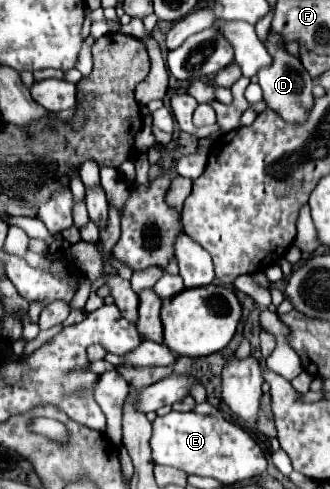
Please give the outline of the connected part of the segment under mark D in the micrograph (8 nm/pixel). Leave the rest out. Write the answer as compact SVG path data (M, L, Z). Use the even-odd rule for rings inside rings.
M269 29L265 47L271 53L273 61L271 61L271 65L259 69L257 83L263 89L263 99L265 99L267 107L273 109L273 111L277 111L279 115L283 115L283 119L289 119L289 123L297 123L297 121L303 121L307 117L307 107L311 107L311 103L313 103L313 95L311 95L313 81L307 75L307 69L303 67L301 59L297 59L295 55L291 55L285 49L285 45L287 45L285 39L277 31Z

